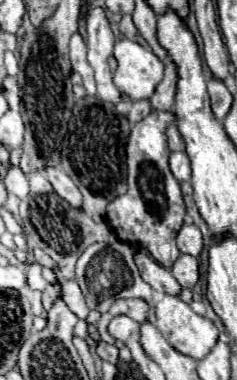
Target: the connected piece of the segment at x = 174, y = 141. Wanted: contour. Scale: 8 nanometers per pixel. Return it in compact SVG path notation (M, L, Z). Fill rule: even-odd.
M172 124L166 134L168 134L168 146L170 146L170 150L172 150L172 152L176 152L176 150L182 152L182 150L184 150L184 140L182 140L178 128Z

